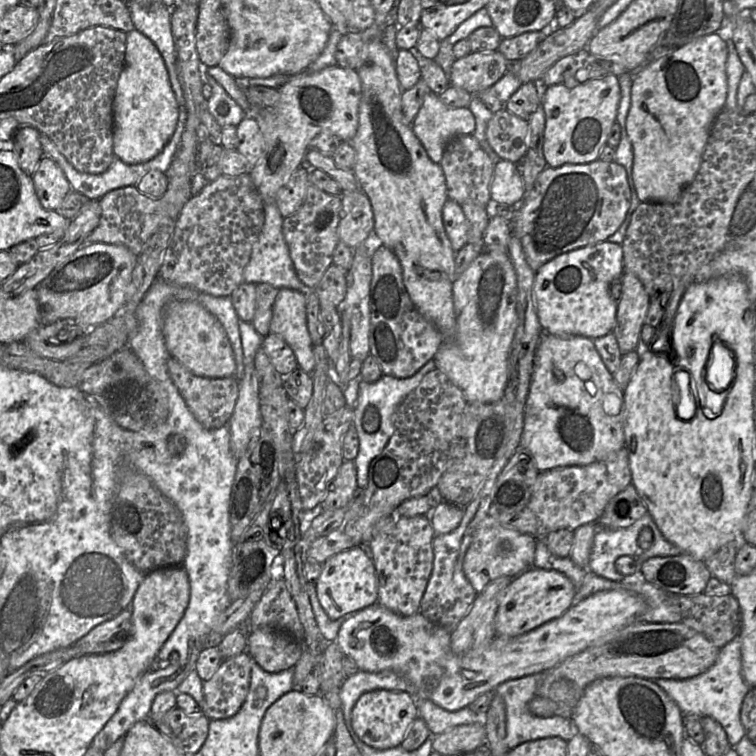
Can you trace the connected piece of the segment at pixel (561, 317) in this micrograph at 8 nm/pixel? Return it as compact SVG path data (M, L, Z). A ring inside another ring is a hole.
M607 241L557 256L537 272L534 300L544 333L559 337L603 337L616 325L624 273L622 244Z

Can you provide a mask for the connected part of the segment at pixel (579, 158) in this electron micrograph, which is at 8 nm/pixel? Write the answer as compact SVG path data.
M619 76L589 79L579 83L565 81L545 88L542 108L545 114L544 157L548 167L559 168L566 164L589 164L599 160L602 148L616 122L621 99Z

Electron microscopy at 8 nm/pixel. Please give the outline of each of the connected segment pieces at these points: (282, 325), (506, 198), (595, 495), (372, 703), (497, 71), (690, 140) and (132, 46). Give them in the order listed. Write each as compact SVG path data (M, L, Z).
M279 289L270 323L270 333L277 334L293 350L299 368L312 374L315 367L312 340L307 327L306 299L303 293Z
M507 160L495 164L491 201L500 205L518 206L526 194L524 180L517 164Z
M627 447L606 459L585 466L564 466L540 472L528 507L539 519L544 536L550 532L597 523L611 498L624 490L632 481Z
M373 690L362 694L351 713L353 731L368 746L387 750L402 744L405 735L418 717L416 699L406 691Z
M498 51L471 52L468 55L455 59L449 82L477 95L491 88L500 80L509 69L510 62Z
M716 32L692 41L633 72L626 128L633 148L633 179L640 203L673 204L694 180L711 127L725 107L728 91L727 57L725 34Z
M133 29L127 33L125 65L118 79L113 101L113 151L126 164L141 164L155 158L175 132L179 104L171 87L165 61L156 45L143 33Z

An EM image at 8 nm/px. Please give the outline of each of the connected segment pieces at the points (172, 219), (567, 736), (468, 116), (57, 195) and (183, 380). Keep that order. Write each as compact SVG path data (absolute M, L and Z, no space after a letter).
M192 182L182 188L170 188L159 199L141 193L136 186L118 188L99 199L101 217L97 228L86 239L86 245L105 243L122 245L139 255L151 236L164 224L176 224L183 207L192 197Z
M533 674L512 679L500 684L494 691L495 695L502 697L506 707L506 737L508 749L529 742L551 737L559 737L568 742L577 733L570 719L561 716L543 718L533 715L528 709L528 703L537 696L538 685L543 674Z
M428 91L412 123L412 130L425 148L429 158L434 163L440 164L445 148L453 138L473 134L475 117L468 107L451 108L440 100L438 94Z
M43 156L32 175L35 193L42 207L56 211L72 188L59 165Z
M170 356L167 367L169 375L187 407L203 427L213 430L227 425L239 395L239 380L236 377L209 378L198 376L173 356Z

